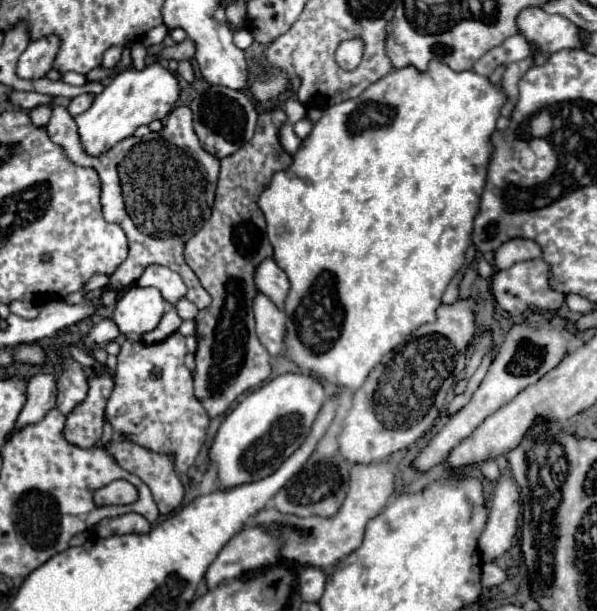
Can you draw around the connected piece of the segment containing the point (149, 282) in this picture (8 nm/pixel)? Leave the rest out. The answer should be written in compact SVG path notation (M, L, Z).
M147 266L147 270L137 280L137 286L155 286L161 290L163 298L171 304L175 304L179 298L185 296L185 284L177 272L165 266Z

